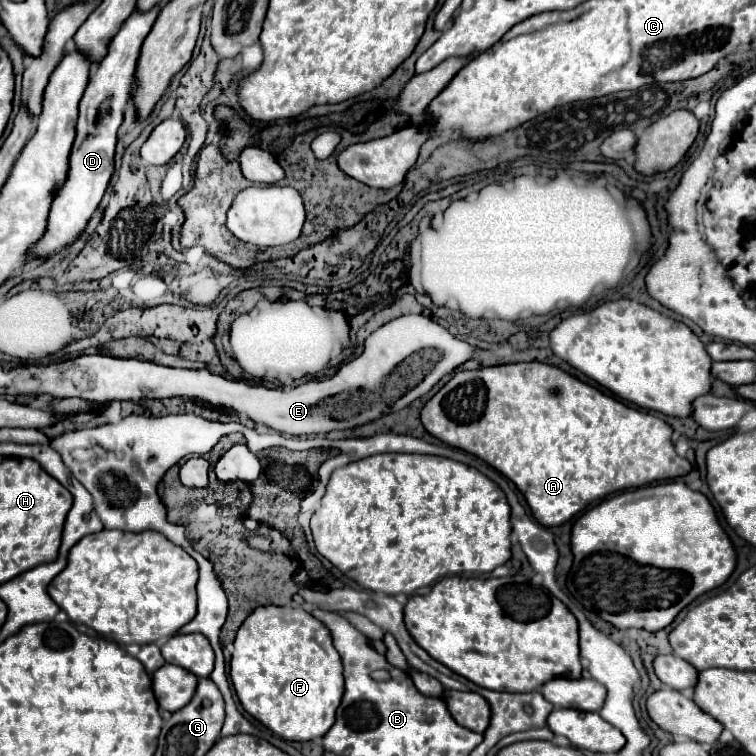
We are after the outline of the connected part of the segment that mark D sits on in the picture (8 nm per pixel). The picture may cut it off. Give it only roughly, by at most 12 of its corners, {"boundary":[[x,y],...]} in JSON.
{"boundary":[[161,7],[133,9],[79,103],[69,171],[33,259],[75,243],[109,177]]}

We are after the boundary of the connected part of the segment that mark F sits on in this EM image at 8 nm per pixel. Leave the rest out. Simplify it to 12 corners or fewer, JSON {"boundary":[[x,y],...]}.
{"boundary":[[305,609],[239,627],[231,681],[287,741],[325,735],[341,657]]}

